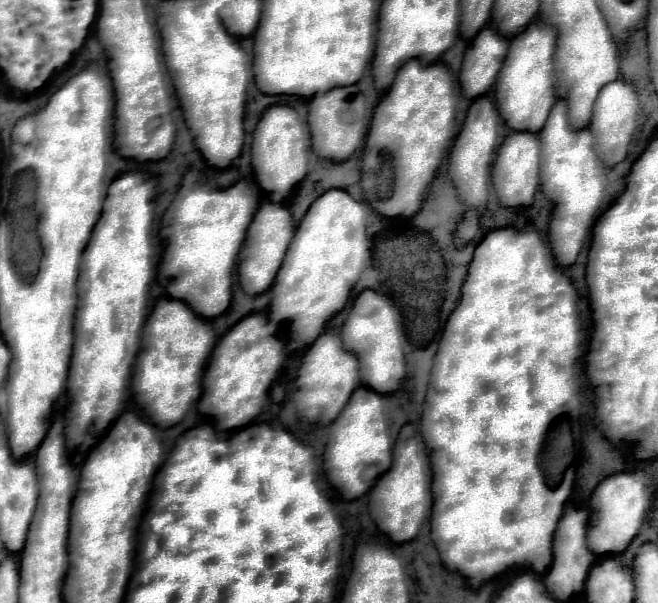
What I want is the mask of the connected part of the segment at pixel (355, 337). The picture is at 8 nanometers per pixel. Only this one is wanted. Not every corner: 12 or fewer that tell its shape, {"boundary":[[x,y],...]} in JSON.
{"boundary":[[362,291],[342,327],[360,383],[390,395],[404,385],[400,315]]}

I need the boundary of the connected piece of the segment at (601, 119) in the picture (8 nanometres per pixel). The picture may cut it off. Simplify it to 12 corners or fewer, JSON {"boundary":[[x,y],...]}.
{"boundary":[[628,79],[602,87],[590,131],[606,167],[622,163],[636,129]]}

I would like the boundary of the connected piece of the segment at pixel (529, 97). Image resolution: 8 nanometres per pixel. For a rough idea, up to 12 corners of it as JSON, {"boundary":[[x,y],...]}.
{"boundary":[[556,29],[510,41],[494,85],[512,131],[540,133],[552,103]]}

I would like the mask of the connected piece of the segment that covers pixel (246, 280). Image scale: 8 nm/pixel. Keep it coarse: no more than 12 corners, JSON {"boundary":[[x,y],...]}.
{"boundary":[[264,199],[240,249],[238,279],[260,295],[276,279],[296,227]]}

